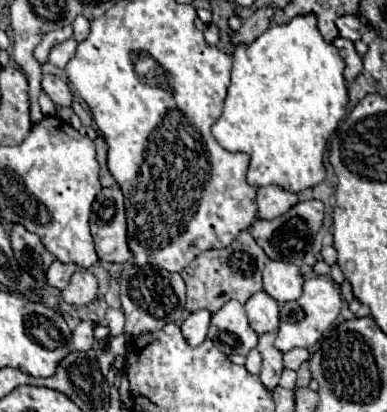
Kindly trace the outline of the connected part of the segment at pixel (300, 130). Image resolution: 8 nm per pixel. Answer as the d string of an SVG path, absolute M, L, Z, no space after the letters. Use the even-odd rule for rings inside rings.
M315 16L273 24L251 44L235 48L225 108L211 132L225 150L249 154L249 184L279 184L289 192L301 192L323 182L327 142L349 104L343 68L339 50L323 40Z

